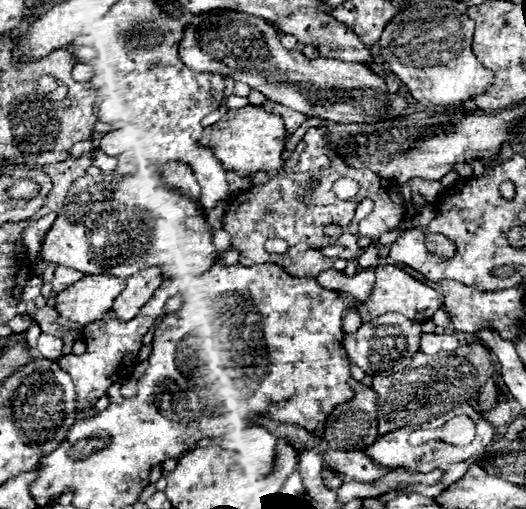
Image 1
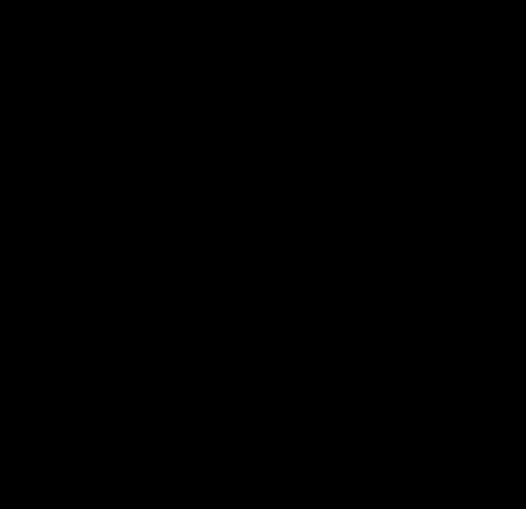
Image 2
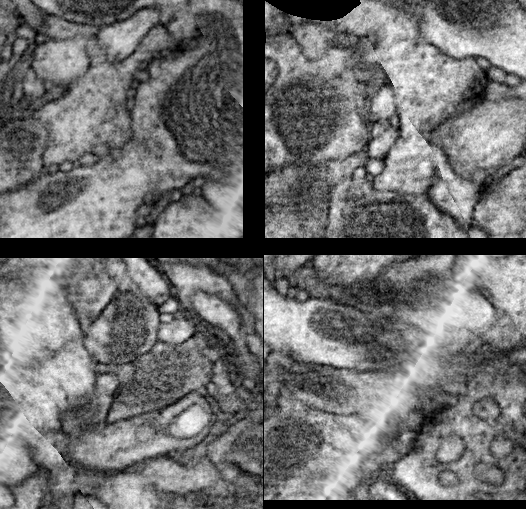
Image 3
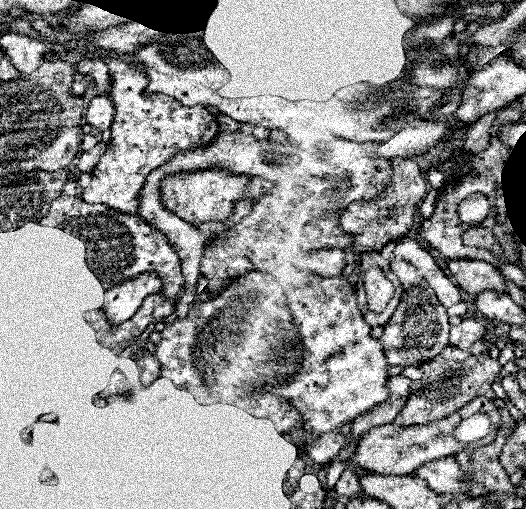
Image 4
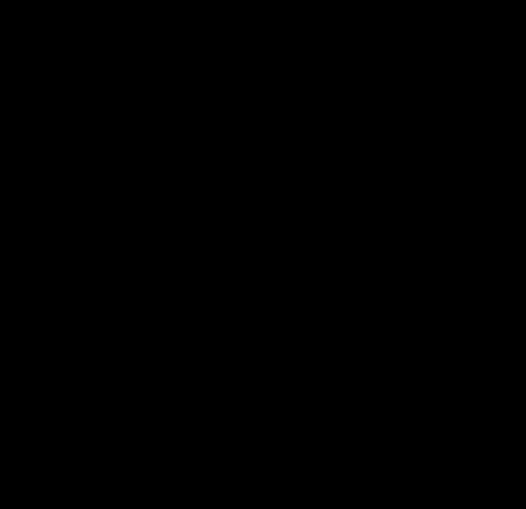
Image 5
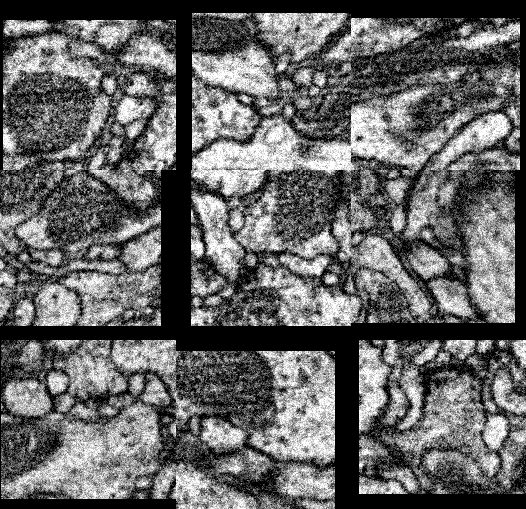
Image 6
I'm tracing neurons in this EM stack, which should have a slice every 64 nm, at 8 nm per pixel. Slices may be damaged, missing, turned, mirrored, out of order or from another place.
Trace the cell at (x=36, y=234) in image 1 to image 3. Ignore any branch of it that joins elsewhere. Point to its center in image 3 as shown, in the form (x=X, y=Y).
(x=26, y=7)

